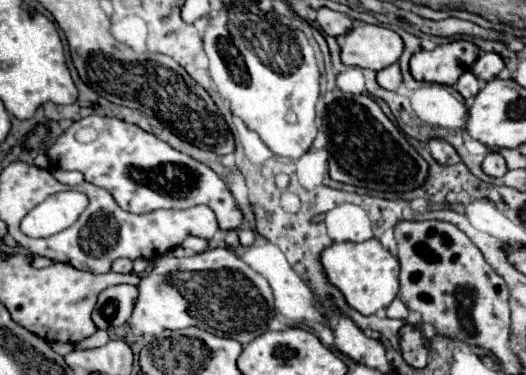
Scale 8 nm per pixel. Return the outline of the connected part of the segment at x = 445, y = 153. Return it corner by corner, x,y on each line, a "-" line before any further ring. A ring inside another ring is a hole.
430,140
430,154
436,162
440,162
440,166
454,166
460,162
460,156
456,154
456,150
444,142
444,140

